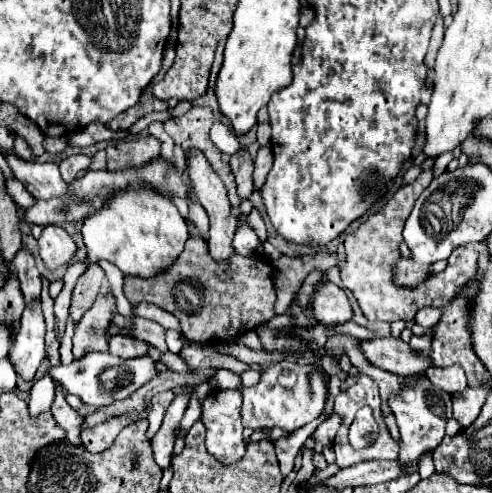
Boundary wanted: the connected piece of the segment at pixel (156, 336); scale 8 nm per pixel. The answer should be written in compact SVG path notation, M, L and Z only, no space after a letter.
M116 312L110 320L110 326L126 328L134 338L150 342L160 354L168 352L168 346L164 342L164 328L154 320L146 320L146 318L140 318L140 316L134 316L132 320L128 320L128 318L124 318L122 314Z

